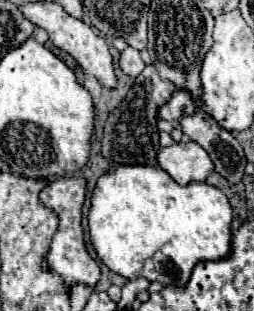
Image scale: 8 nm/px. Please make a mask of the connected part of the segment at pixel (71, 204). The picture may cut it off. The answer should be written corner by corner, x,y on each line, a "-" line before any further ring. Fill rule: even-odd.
62,177
62,179
52,181
50,185
46,185
40,191
40,203
44,207
52,209
60,219
58,231
52,237
52,243
48,247
48,253
44,255
44,261
46,261
48,271
54,271
64,279
66,289
70,289
72,285
78,285
78,283
94,287
100,279
100,267
88,255
88,251
84,247
84,229
82,229
84,199
86,199
86,179
84,177

